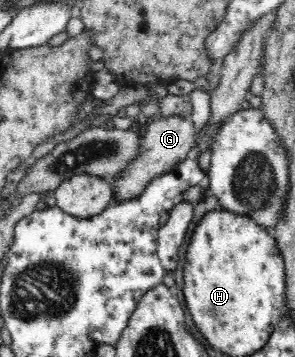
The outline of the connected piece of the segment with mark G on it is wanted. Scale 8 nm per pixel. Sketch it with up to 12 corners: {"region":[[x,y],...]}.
{"region":[[191,116],[145,122],[140,153],[110,183],[113,203],[192,154]]}

